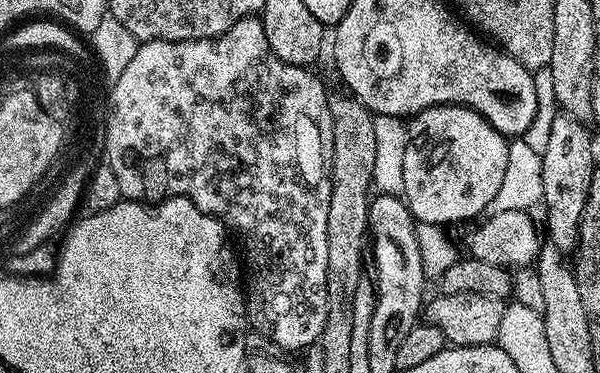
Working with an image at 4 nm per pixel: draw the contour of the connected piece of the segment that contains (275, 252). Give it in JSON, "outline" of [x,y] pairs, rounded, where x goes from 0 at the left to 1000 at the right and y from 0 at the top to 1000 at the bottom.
{"outline":[[[413,46],[395,56],[395,67],[388,67],[375,88],[368,88],[360,105],[310,105],[308,110],[275,110],[263,105],[262,110],[248,110],[247,115],[233,113],[222,150],[222,164],[215,166],[208,190],[188,220],[183,236],[182,284],[177,290],[177,381],[175,381],[175,434],[188,453],[188,466],[195,472],[195,485],[202,496],[202,517],[205,534],[223,539],[240,550],[257,550],[273,534],[288,534],[303,528],[318,534],[322,550],[328,550],[328,560],[335,560],[343,576],[352,576],[365,590],[387,633],[398,638],[395,649],[397,670],[402,676],[402,705],[408,718],[408,769],[412,804],[412,861],[417,885],[428,898],[448,903],[448,914],[455,914],[462,925],[468,925],[468,936],[475,936],[482,946],[510,944],[513,930],[530,920],[542,882],[542,839],[545,836],[545,788],[542,786],[542,743],[545,740],[545,713],[548,710],[548,646],[545,643],[545,617],[548,614],[548,528],[552,525],[552,434],[555,432],[555,324],[548,314],[548,244],[538,236],[538,223],[523,201],[523,188],[508,180],[490,180],[475,164],[468,164],[468,153],[462,153],[462,142],[455,142],[455,131],[448,131],[448,99],[442,99],[442,78],[438,75],[438,54],[432,46]]]}

